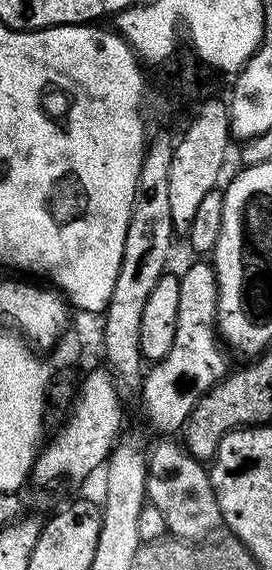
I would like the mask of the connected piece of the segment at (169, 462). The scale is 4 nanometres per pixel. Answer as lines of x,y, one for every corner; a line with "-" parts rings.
161,438
153,449
148,449
145,495
148,503
157,508
159,514
163,514
166,529
178,539
196,541
198,532
209,538
217,527
222,527
219,502
211,486
208,467
202,461
194,459
173,438

